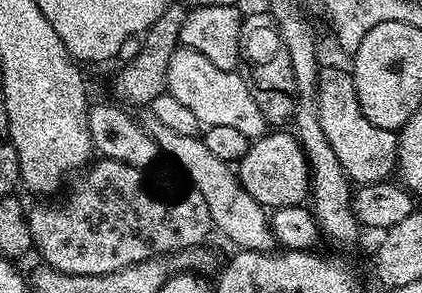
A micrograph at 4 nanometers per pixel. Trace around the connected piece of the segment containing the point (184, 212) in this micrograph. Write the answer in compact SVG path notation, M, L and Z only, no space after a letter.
M108 157L96 160L79 176L83 175L71 186L66 186L67 198L60 205L55 199L39 199L35 206L26 210L34 248L37 251L39 248L39 253L43 256L42 264L49 265L52 269L73 275L109 275L136 265L138 261L148 261L151 257L162 257L202 246L206 242L203 240L206 239L207 232L212 232L209 207L205 199L201 199L201 191L197 191L186 180L170 181L167 177L146 177L148 174L144 170Z

